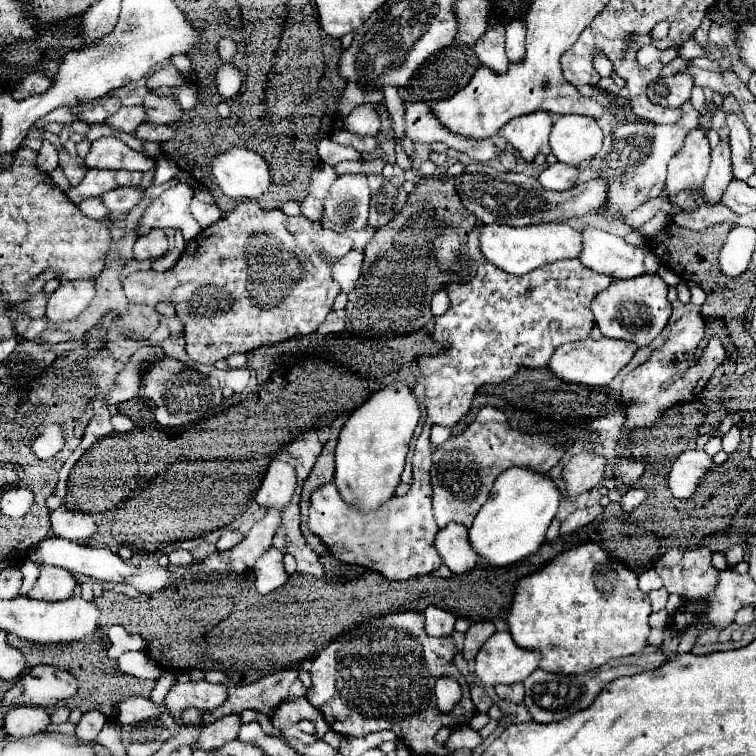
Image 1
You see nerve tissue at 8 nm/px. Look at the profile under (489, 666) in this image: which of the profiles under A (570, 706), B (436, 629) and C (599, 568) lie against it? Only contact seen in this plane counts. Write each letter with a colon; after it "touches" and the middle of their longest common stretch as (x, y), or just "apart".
A: touches (529, 674)
B: apart
C: touches (525, 647)

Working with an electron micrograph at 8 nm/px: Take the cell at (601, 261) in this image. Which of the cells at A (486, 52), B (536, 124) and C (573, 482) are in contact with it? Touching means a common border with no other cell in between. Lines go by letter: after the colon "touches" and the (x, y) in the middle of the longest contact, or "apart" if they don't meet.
A: apart
B: apart
C: apart

